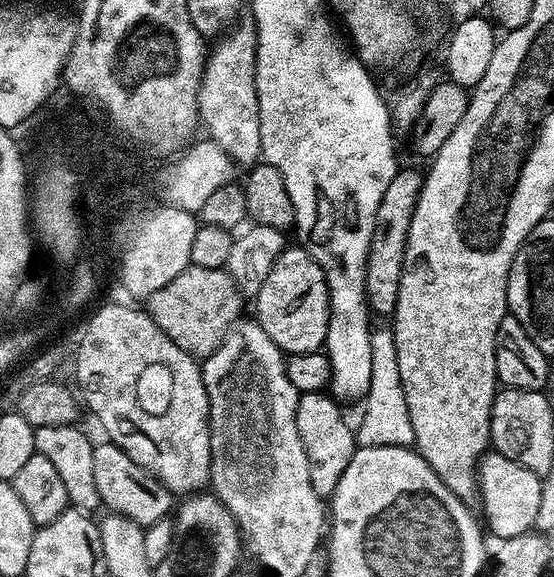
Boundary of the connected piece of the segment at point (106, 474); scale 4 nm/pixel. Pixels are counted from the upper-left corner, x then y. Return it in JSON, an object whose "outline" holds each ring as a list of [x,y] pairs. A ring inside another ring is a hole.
{"outline":[[[112,443],[94,444],[95,487],[99,487],[101,505],[110,513],[118,513],[143,527],[170,516],[175,505],[174,494],[158,477],[153,477],[131,455]]]}

